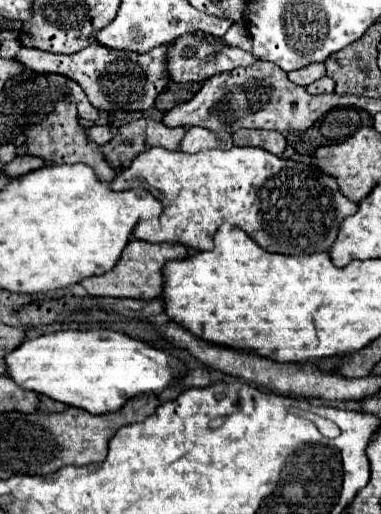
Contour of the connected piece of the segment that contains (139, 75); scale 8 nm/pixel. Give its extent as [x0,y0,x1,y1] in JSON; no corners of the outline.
[18,42,172,110]

